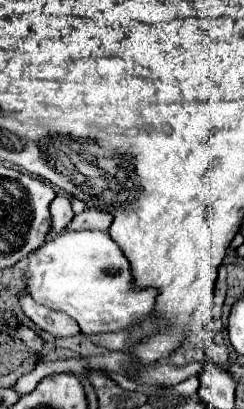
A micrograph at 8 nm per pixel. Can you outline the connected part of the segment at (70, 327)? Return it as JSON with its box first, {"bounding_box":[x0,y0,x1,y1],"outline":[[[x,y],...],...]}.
{"bounding_box":[20,293,80,337],"outline":[[[24,293],[24,295],[20,297],[20,305],[22,305],[24,313],[26,313],[40,329],[48,331],[48,333],[54,335],[54,337],[72,337],[72,335],[78,335],[78,333],[80,333],[78,323],[76,323],[70,315],[52,311],[52,309],[48,309],[48,307],[42,307],[42,305],[36,303],[28,293]]]}

